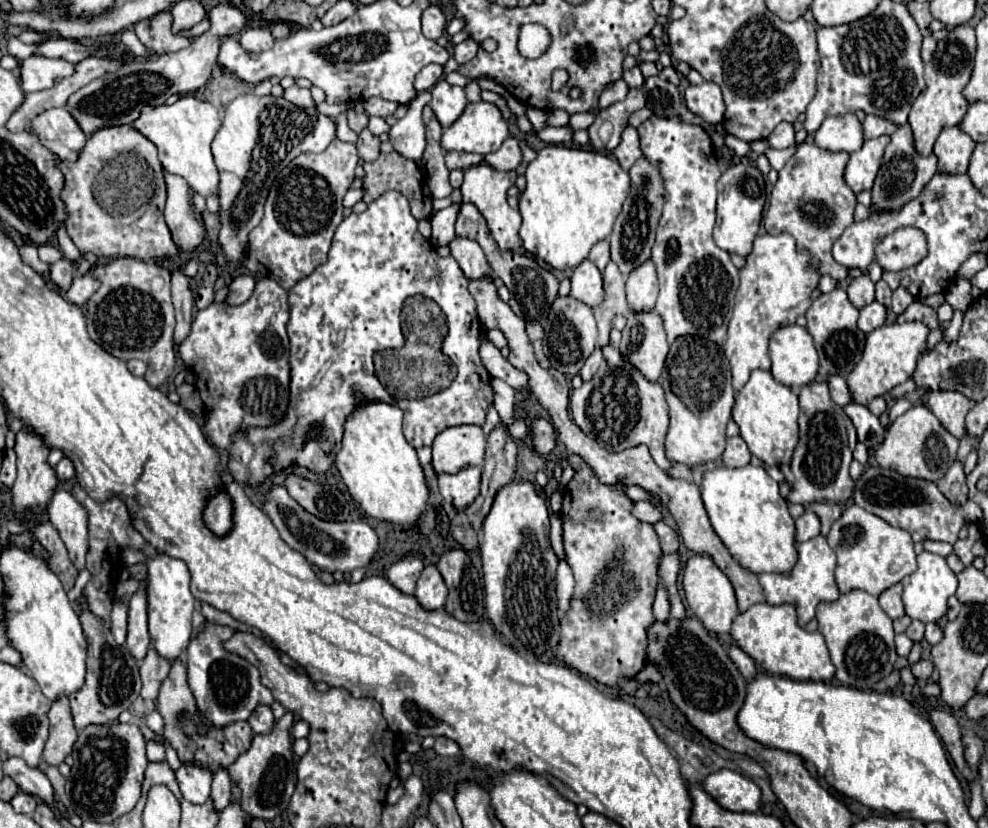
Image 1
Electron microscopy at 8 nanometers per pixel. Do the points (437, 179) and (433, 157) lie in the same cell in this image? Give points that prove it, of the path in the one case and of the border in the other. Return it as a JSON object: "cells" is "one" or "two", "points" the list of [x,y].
{"cells":"one","points":[[441,168]]}

